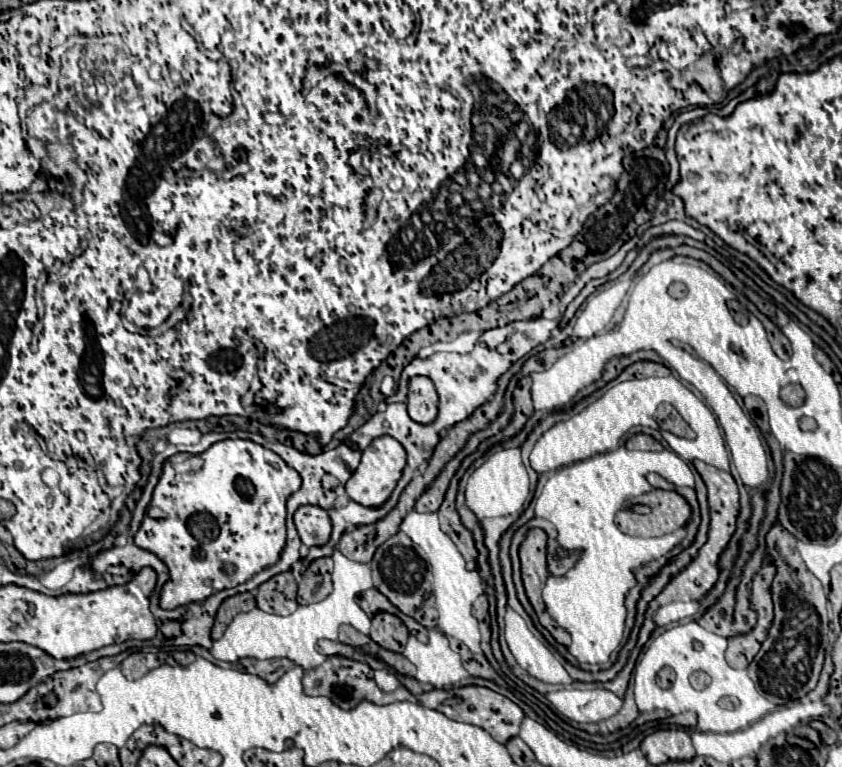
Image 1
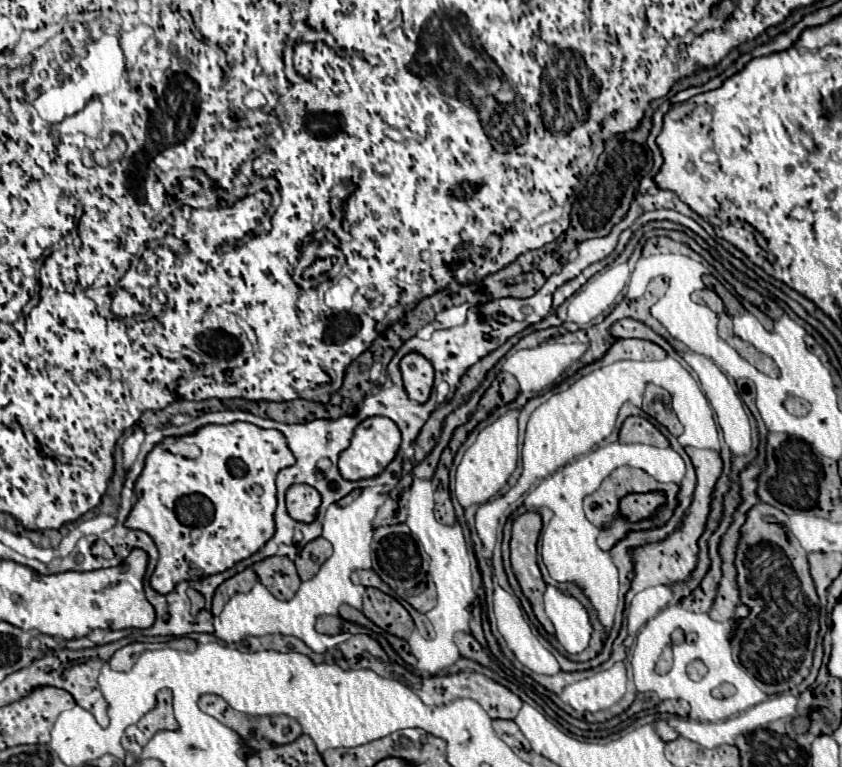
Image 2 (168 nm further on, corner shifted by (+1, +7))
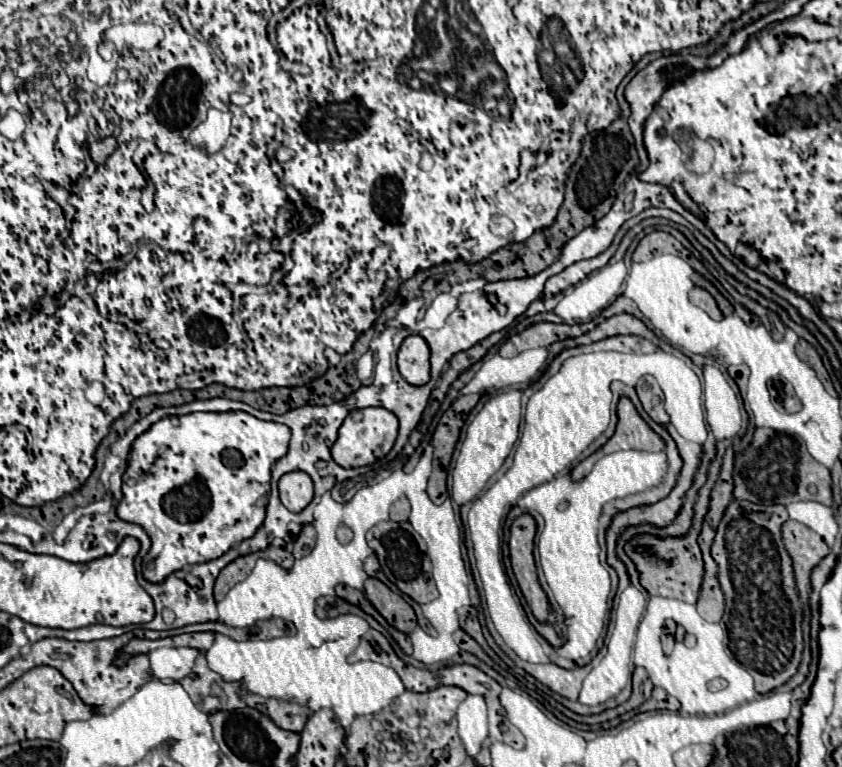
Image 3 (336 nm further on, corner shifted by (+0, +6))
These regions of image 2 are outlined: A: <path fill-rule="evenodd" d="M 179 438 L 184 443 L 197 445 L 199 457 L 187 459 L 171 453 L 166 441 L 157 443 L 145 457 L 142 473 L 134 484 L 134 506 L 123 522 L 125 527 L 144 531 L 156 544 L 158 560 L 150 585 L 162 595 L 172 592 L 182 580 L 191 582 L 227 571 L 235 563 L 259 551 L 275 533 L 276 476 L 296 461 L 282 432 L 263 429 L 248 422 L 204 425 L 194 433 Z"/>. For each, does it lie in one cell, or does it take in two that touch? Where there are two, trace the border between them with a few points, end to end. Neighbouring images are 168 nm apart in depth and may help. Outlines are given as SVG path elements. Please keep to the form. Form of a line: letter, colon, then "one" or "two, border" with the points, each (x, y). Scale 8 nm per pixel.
A: one

